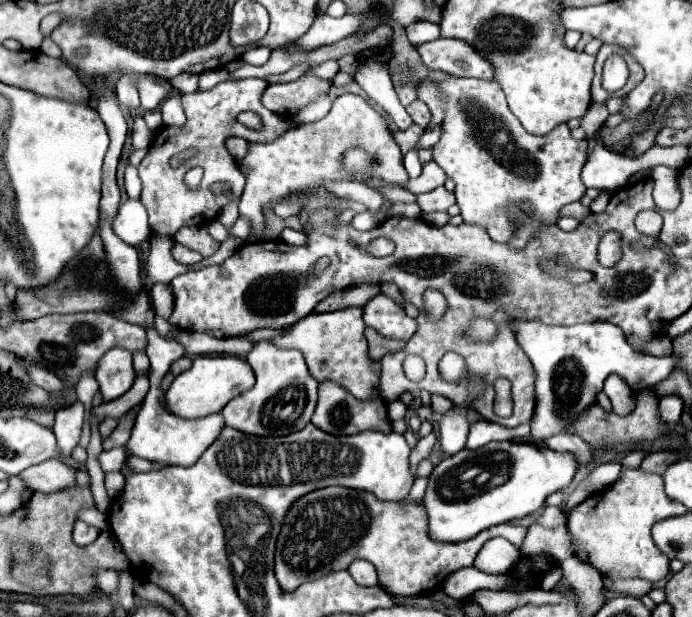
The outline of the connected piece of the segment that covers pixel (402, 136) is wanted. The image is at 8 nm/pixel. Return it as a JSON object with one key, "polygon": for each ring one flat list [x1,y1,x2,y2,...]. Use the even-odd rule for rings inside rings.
{"polygon":[[412,124,405,131,391,131,395,141,400,146,403,158,406,153,417,145,420,138,420,127]]}

